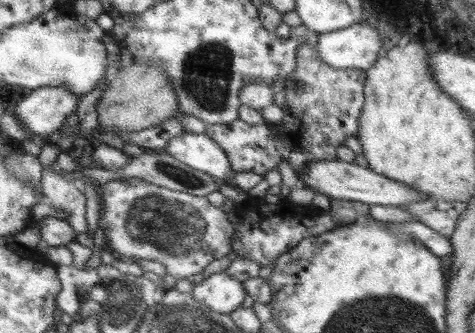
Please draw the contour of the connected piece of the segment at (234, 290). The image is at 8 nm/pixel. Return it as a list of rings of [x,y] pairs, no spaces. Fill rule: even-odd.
[[[221,271],[207,279],[198,278],[191,295],[212,310],[230,313],[242,305],[247,292],[242,282]]]

